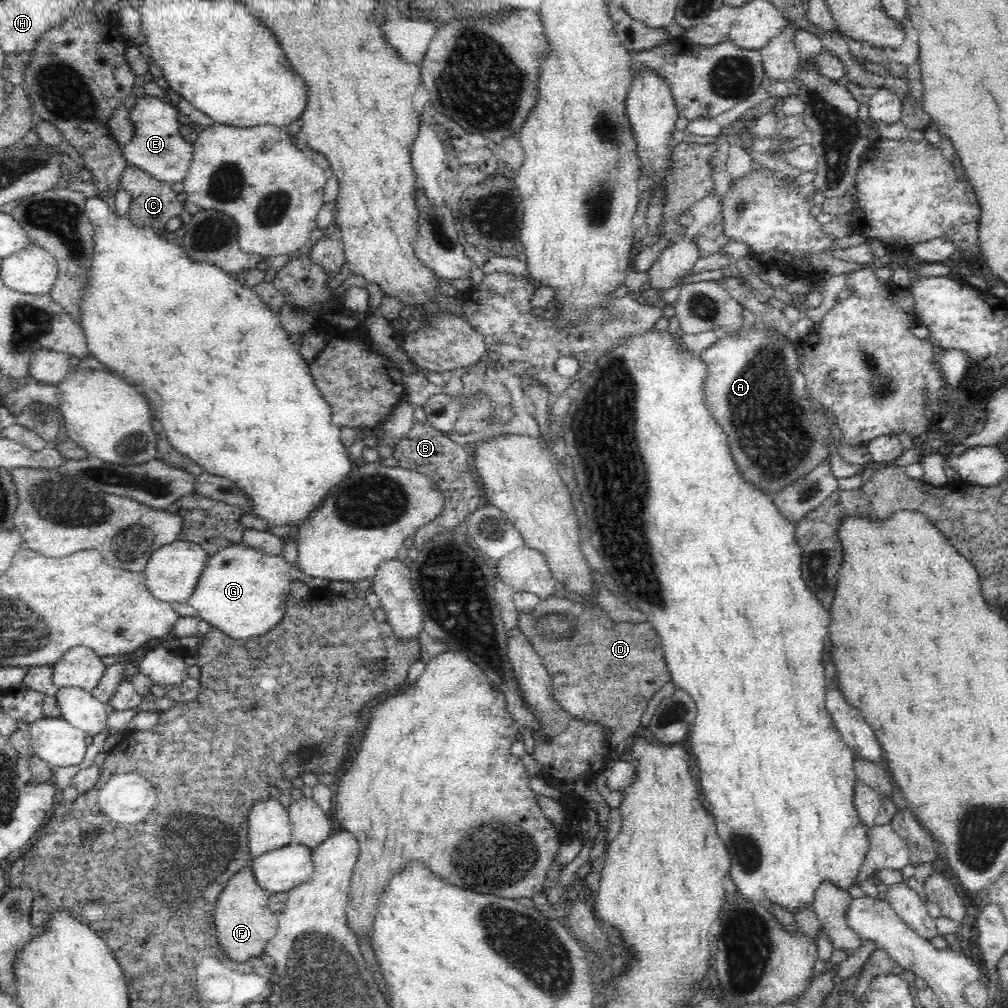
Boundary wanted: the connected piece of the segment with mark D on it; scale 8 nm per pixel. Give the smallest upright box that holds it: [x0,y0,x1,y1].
[517,595,671,751]

